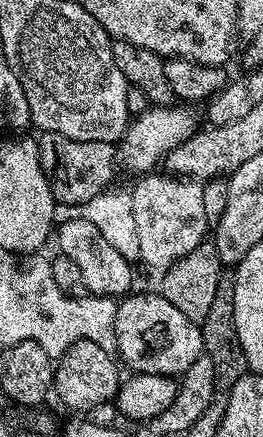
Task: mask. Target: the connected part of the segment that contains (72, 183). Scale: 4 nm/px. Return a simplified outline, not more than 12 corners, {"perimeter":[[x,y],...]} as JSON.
{"perimeter":[[39,137],[57,205],[83,206],[118,172],[115,143]]}

